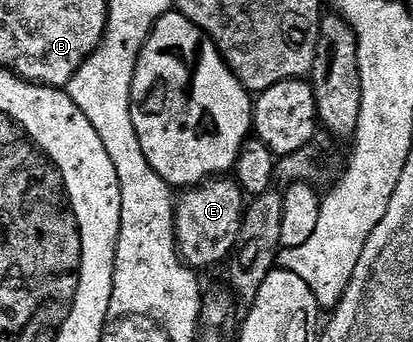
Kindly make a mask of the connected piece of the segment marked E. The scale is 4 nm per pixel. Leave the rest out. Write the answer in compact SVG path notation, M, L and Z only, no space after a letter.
M215 177L205 183L198 184L181 192L176 203L174 213L174 236L178 242L178 253L183 263L188 267L201 269L201 267L214 267L217 263L225 264L234 254L238 246L242 217L244 214L244 192L233 178Z

